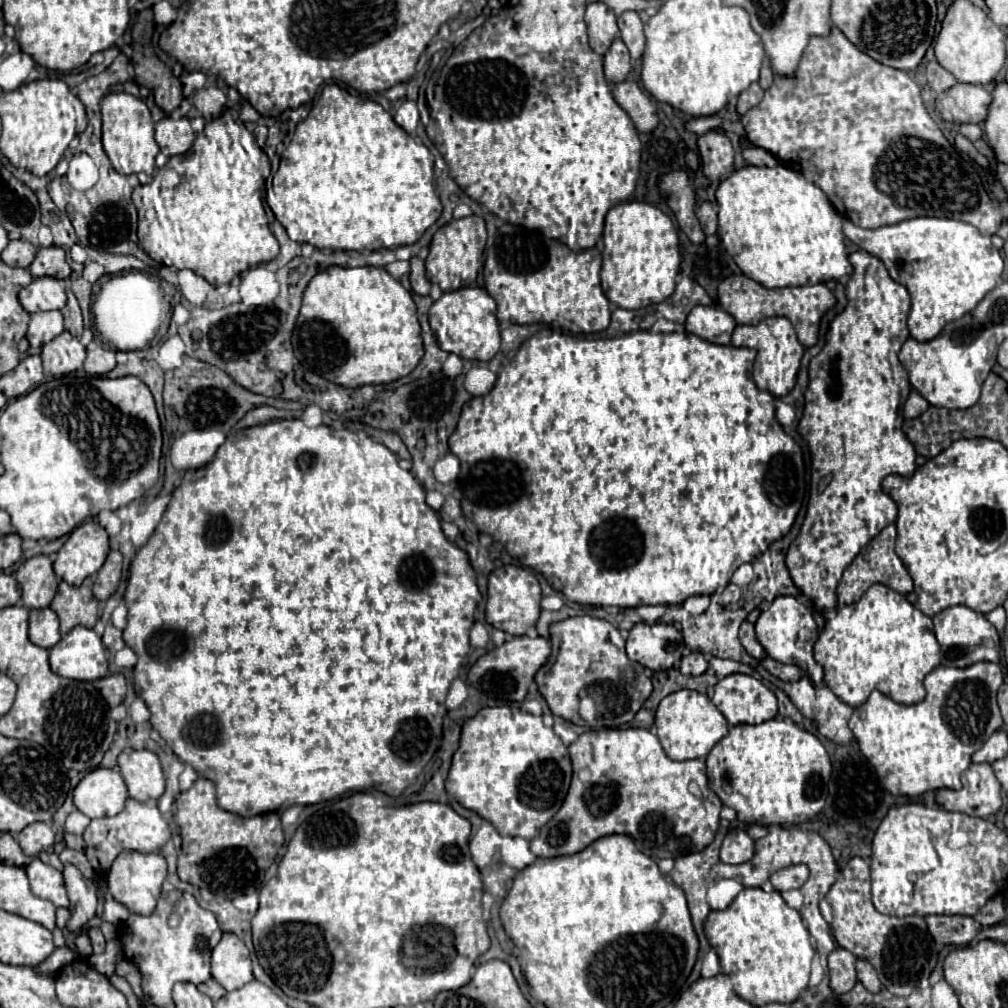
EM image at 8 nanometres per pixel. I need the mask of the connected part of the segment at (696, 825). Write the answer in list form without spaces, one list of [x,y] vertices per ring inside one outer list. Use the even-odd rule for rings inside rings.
[[[638,727],[587,731],[569,745],[569,755],[573,763],[571,787],[557,815],[531,841],[531,851],[537,857],[573,855],[583,851],[595,839],[613,833],[629,835],[637,845],[647,845],[639,849],[653,857],[659,857],[661,851],[669,851],[673,857],[695,853],[705,849],[713,841],[719,827],[719,811],[723,803],[709,787],[703,759],[673,761],[665,755],[657,735],[649,729]]]

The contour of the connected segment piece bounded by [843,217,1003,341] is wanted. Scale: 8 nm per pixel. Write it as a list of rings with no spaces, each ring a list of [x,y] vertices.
[[[917,217],[895,225],[879,227],[879,229],[863,229],[853,225],[849,219],[843,219],[843,233],[867,253],[879,257],[885,263],[889,275],[907,287],[911,295],[909,331],[911,331],[911,337],[917,341],[935,339],[949,321],[961,319],[965,313],[969,313],[997,285],[1003,273],[1003,257],[991,245],[991,237],[981,235],[977,227],[963,221],[939,219],[939,217]]]

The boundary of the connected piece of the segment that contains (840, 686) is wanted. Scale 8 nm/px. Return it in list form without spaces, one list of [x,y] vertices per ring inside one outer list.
[[[875,583],[865,595],[827,619],[815,641],[815,661],[825,671],[825,685],[847,705],[863,705],[873,689],[897,703],[915,705],[923,701],[923,679],[941,663],[933,621],[913,607],[901,593]]]

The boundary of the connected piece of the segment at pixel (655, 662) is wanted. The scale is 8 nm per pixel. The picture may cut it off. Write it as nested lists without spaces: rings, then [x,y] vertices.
[[[637,623],[629,631],[627,655],[651,671],[671,669],[683,655],[683,635],[667,623]]]

